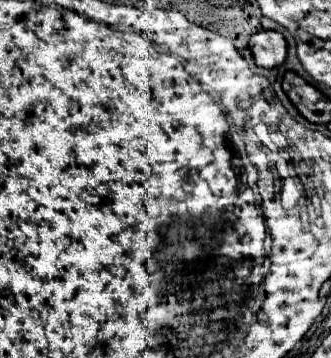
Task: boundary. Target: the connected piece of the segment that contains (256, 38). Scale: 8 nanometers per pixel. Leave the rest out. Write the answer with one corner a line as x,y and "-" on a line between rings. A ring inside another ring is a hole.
265,30
249,38
249,50
255,58
255,64
261,68
281,66
287,58
287,44
279,32

